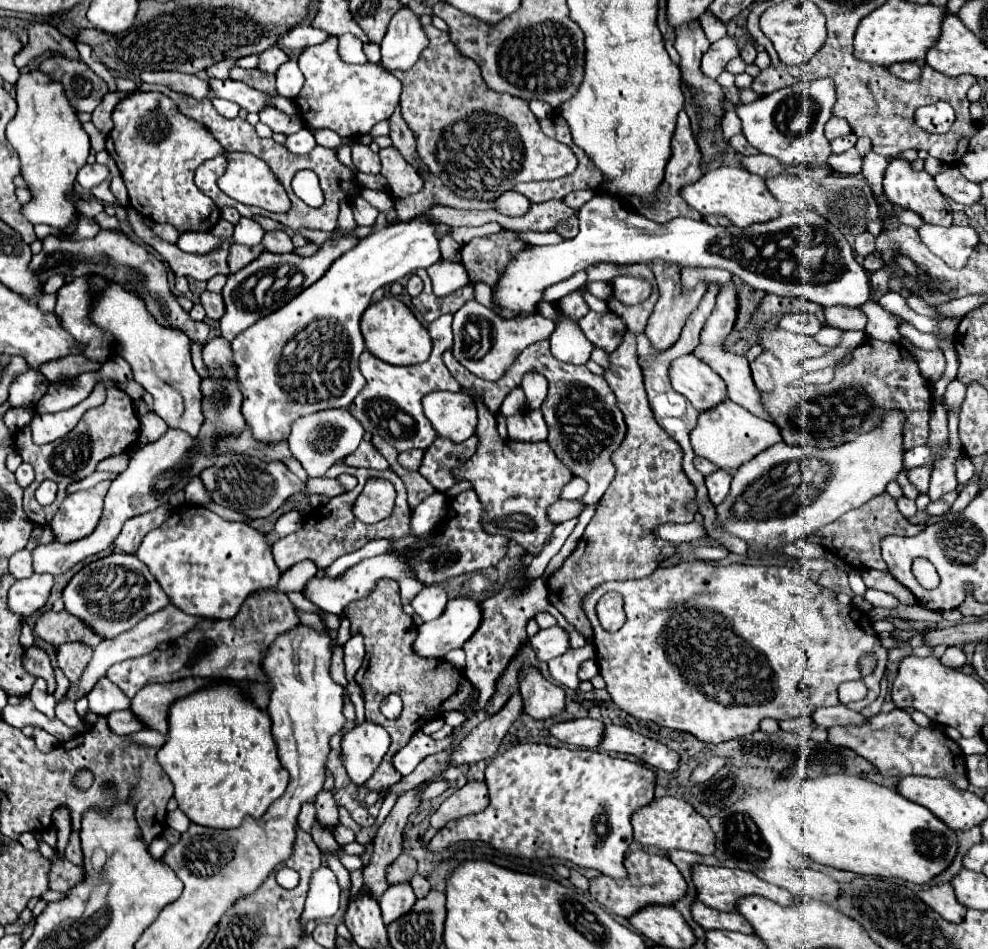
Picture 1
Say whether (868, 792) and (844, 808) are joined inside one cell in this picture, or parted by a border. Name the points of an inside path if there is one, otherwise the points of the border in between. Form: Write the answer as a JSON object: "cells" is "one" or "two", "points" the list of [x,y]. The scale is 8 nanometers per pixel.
{"cells":"one","points":[[856,803]]}

